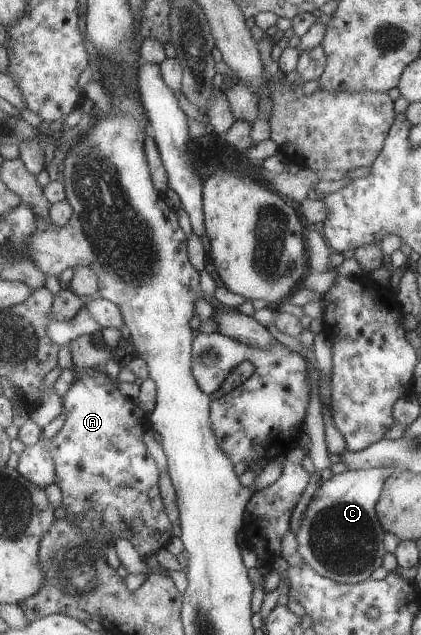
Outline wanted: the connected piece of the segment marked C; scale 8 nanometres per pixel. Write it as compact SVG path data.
M391 466L345 470L317 486L295 534L303 563L338 584L358 584L369 578L373 569L381 566L381 558L386 553L382 544L385 531L374 505L378 502L385 479L403 469Z

